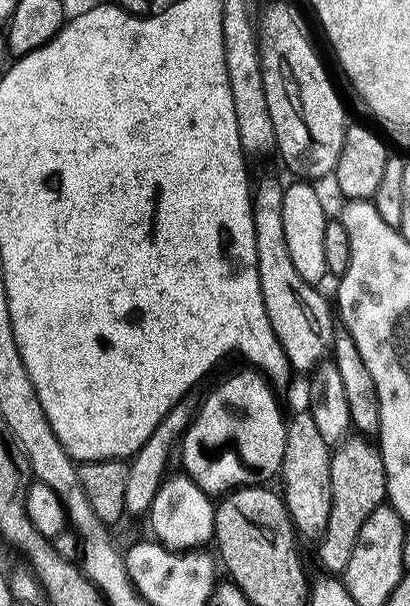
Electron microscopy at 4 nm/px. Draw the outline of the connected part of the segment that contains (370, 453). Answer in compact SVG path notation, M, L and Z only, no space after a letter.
M351 437L337 448L332 455L332 517L324 529L322 548L318 559L322 562L323 572L338 577L346 572L360 537L360 529L376 509L387 502L388 477L384 469L381 450L374 447L369 438Z

